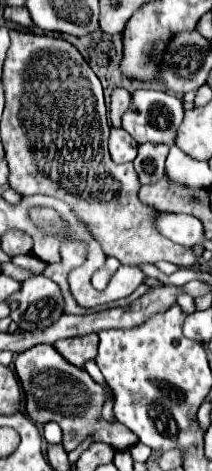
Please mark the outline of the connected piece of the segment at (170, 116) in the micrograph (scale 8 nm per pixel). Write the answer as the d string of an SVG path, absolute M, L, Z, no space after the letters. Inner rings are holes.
M137 89L131 95L131 105L121 119L121 127L137 143L145 143L145 141L173 143L173 135L177 133L181 115L183 115L183 103L175 95L165 93L165 91L155 91L155 89Z

